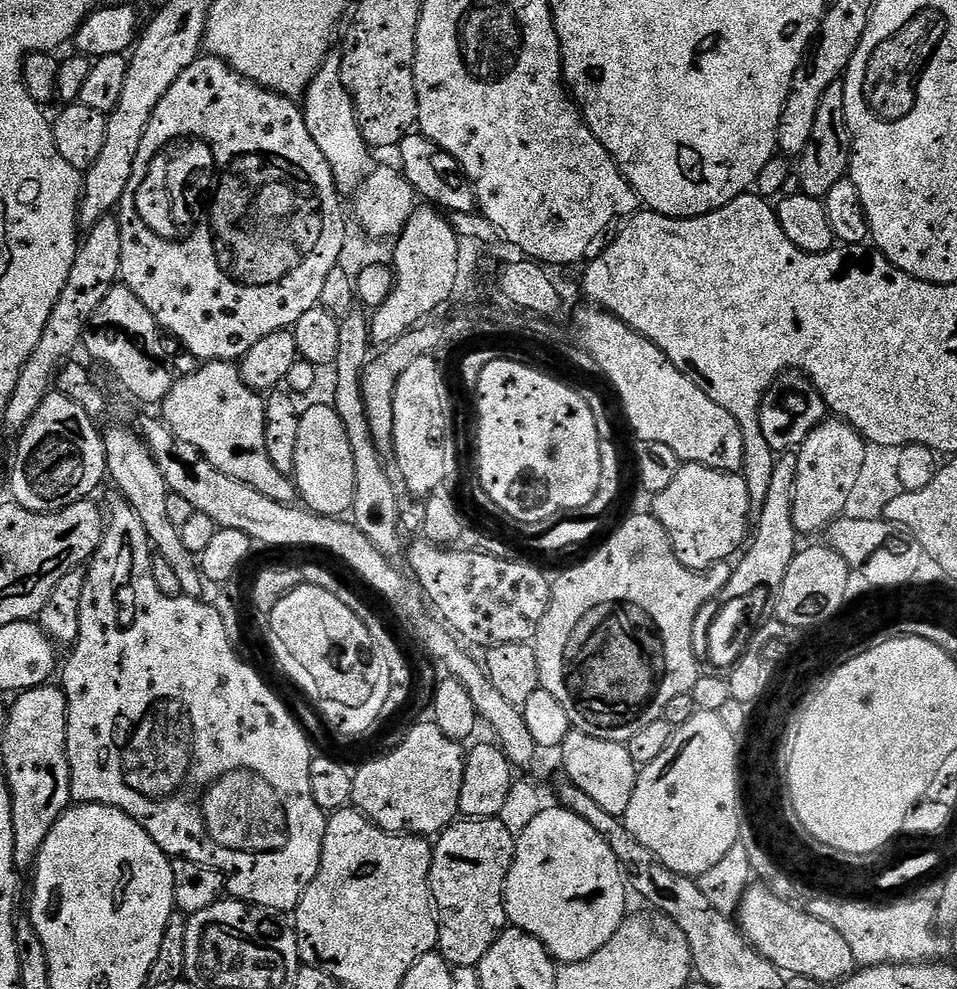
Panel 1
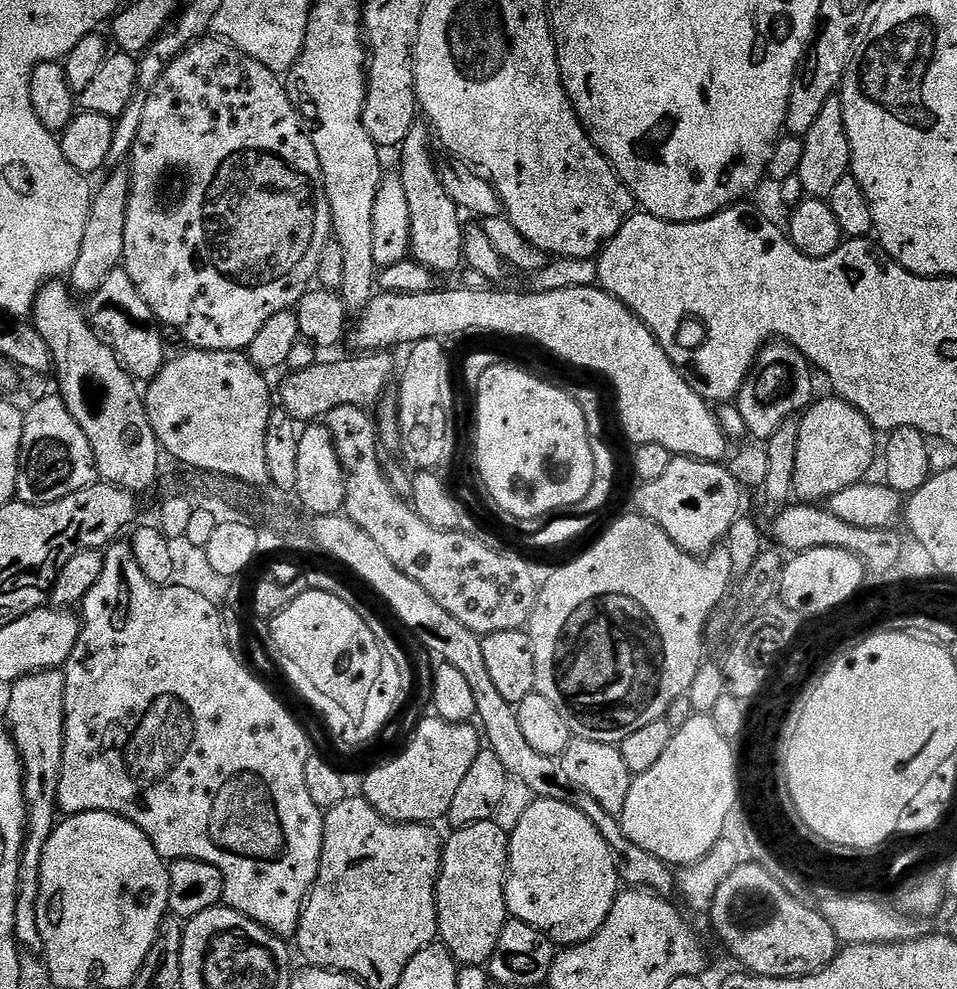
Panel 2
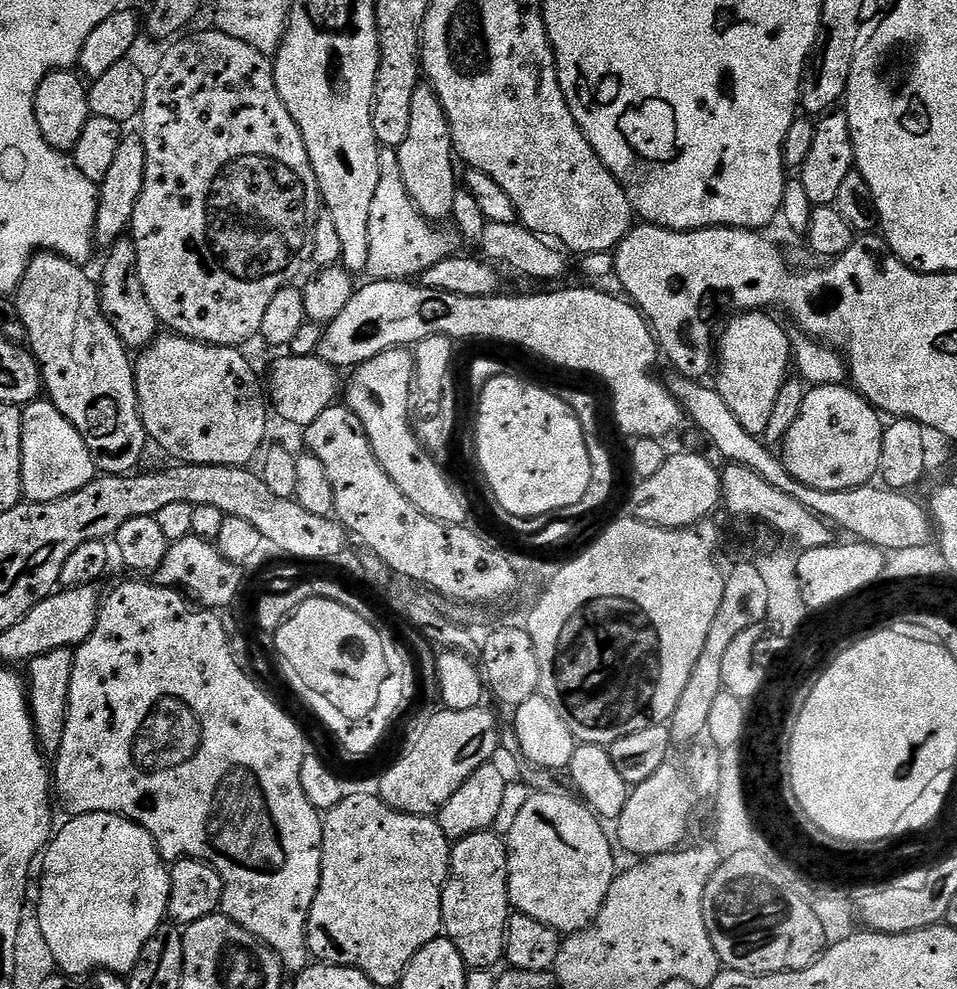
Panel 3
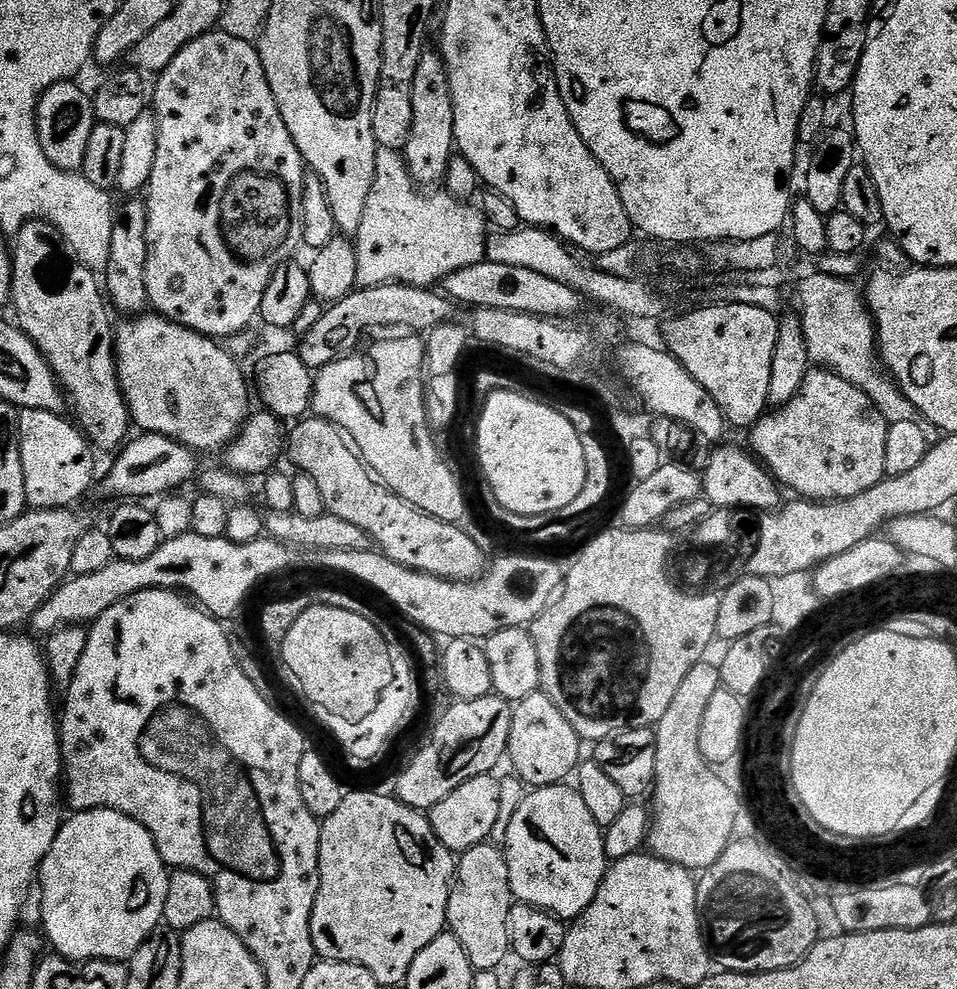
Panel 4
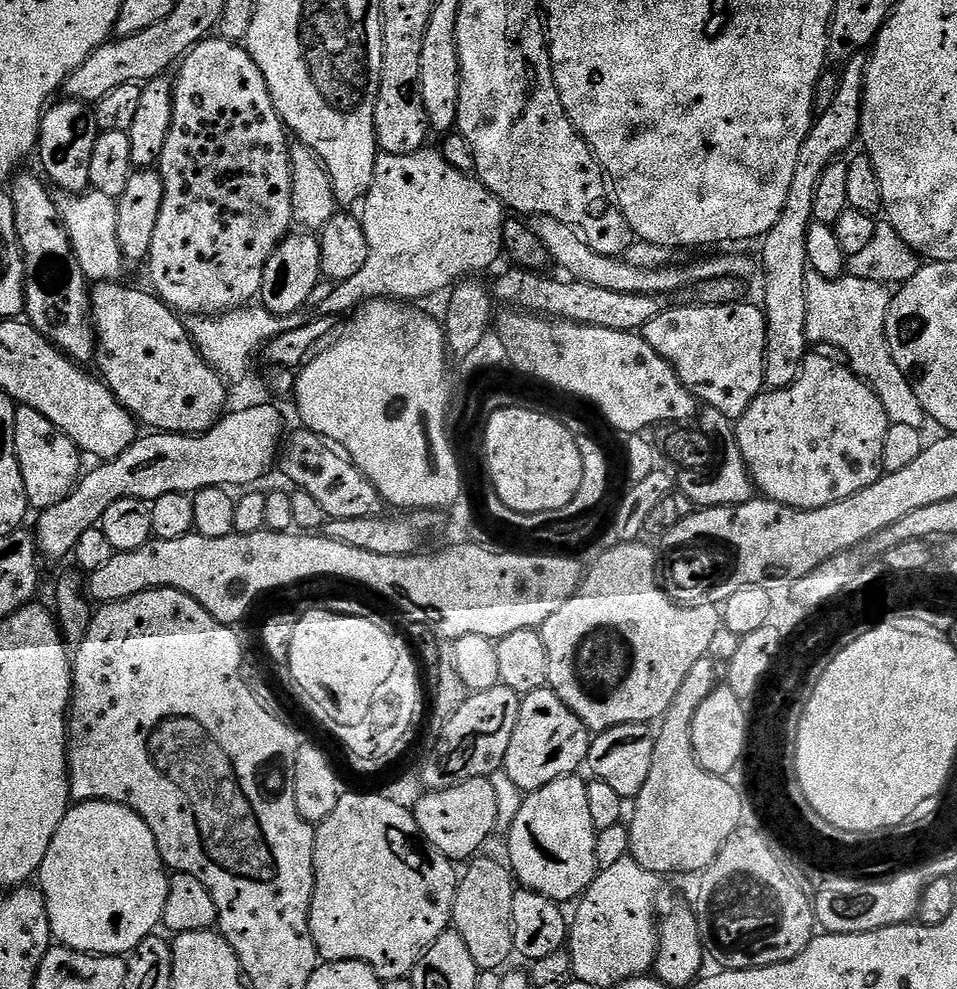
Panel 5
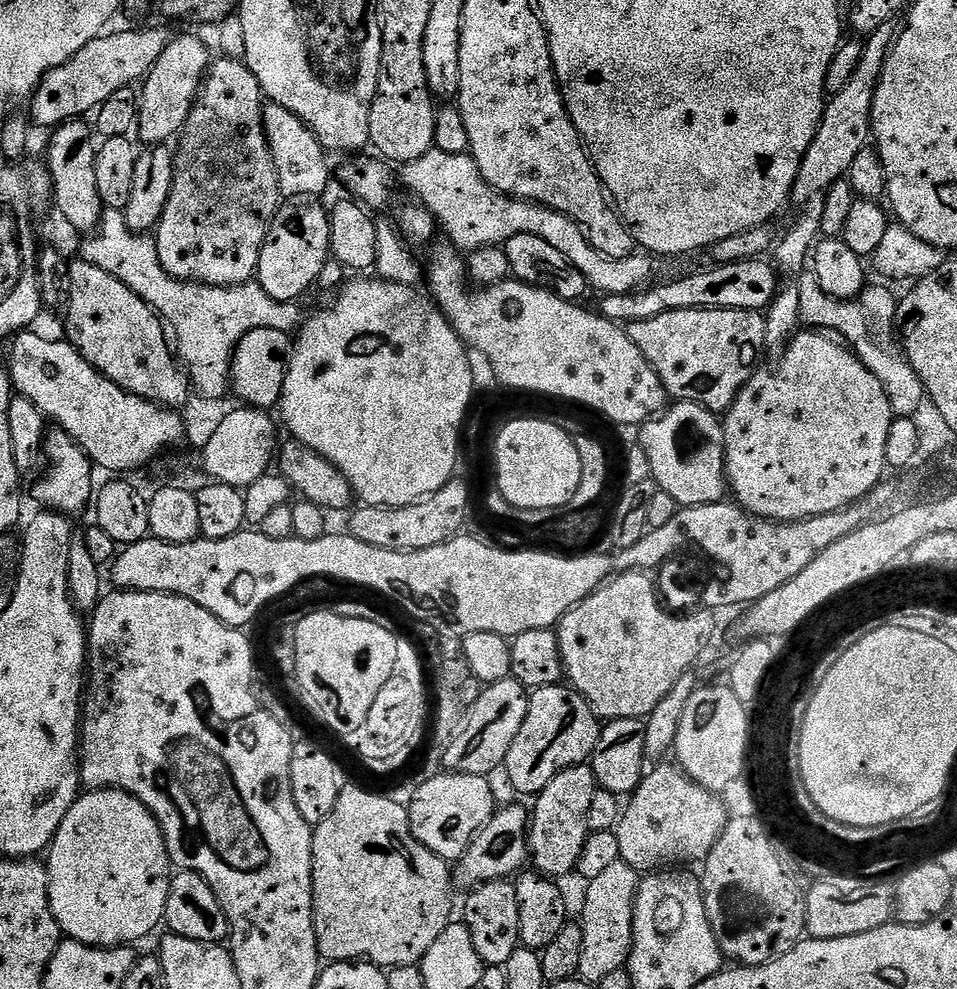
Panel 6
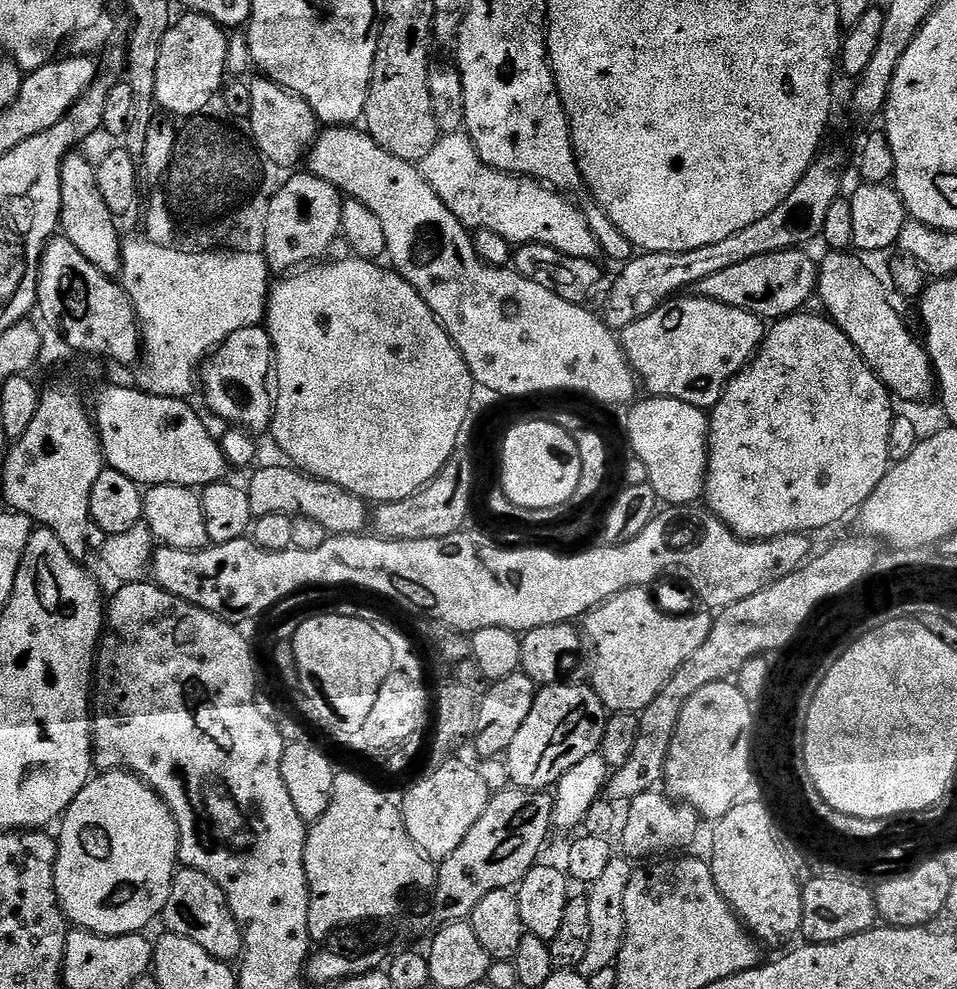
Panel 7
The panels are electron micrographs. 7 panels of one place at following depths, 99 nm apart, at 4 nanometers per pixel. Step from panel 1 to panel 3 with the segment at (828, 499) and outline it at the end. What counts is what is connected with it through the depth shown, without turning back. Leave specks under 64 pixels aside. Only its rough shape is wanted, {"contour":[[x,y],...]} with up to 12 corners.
{"contour":[[847,383],[818,384],[782,445],[792,477],[877,479],[886,427]]}

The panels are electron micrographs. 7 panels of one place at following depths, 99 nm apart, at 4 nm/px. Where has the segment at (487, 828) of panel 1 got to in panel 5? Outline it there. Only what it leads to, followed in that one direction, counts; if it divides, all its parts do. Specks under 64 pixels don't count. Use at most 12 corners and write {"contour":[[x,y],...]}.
{"contour":[[473,859],[452,907],[477,969],[514,956],[517,885],[503,863]]}

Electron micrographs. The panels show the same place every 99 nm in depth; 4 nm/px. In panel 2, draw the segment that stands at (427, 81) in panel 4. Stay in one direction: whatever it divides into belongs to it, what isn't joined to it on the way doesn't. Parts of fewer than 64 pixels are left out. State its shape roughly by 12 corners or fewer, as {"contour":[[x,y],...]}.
{"contour":[[427,123],[399,149],[411,259],[464,261],[461,209],[446,194]]}

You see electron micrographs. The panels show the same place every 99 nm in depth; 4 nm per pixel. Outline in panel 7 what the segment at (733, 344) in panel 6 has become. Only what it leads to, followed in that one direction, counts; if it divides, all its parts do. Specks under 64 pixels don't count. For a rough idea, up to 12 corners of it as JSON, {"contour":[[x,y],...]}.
{"contour":[[699,294],[623,329],[652,396],[711,410],[765,335]]}

